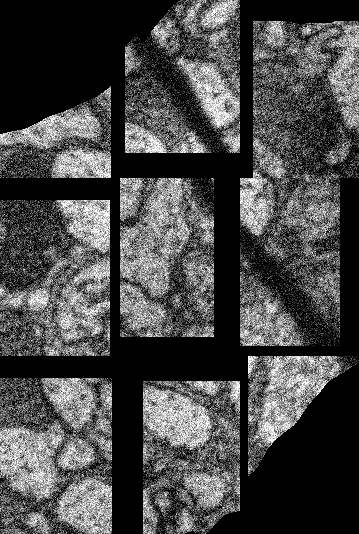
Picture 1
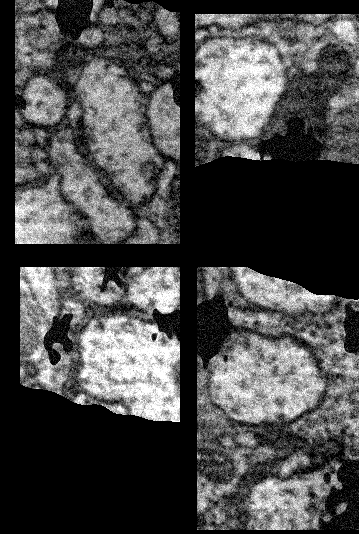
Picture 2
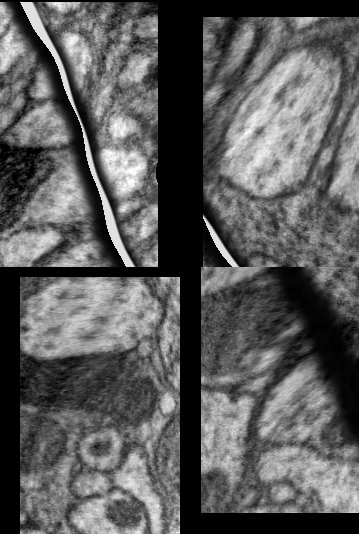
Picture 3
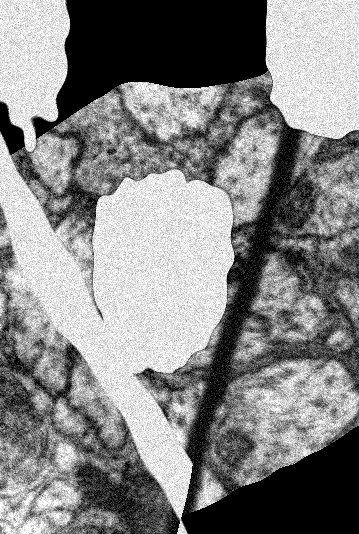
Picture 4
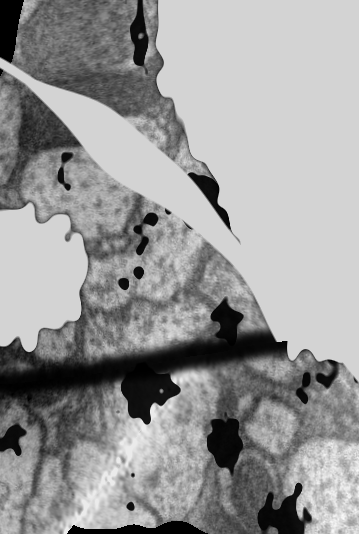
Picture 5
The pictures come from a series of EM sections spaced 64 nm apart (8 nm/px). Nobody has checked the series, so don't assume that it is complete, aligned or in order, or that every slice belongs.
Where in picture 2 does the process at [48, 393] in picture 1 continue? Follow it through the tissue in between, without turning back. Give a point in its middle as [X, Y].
[169, 114]

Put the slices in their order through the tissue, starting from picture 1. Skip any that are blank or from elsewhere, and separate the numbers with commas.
1, 3, 5, 2, 4

